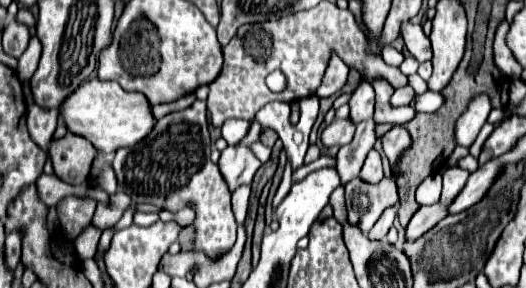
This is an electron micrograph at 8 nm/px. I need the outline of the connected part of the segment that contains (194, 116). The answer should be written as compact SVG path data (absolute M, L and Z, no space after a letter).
M195 101L185 113L171 113L159 119L137 147L121 147L111 165L119 185L133 203L153 203L167 211L179 211L189 201L195 203L197 219L191 227L183 229L179 243L183 251L199 249L209 257L217 257L233 247L237 223L231 211L231 193L219 167L209 159L209 123L205 111L199 107L205 107L205 101Z

